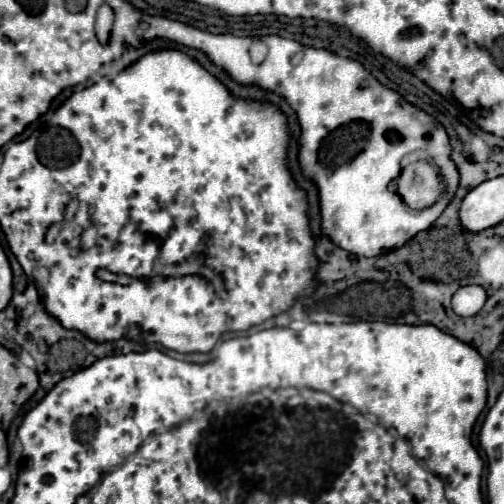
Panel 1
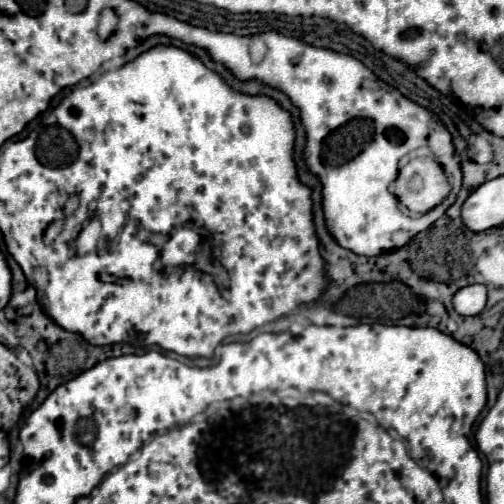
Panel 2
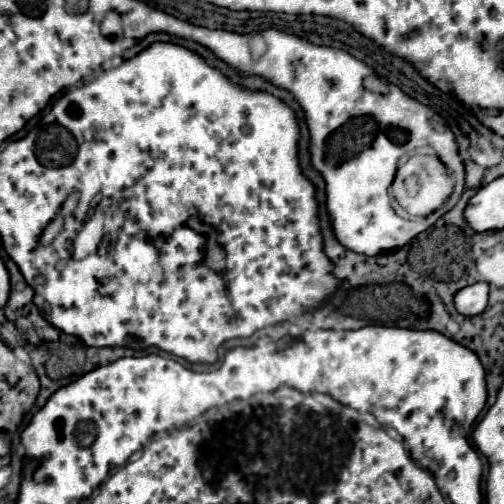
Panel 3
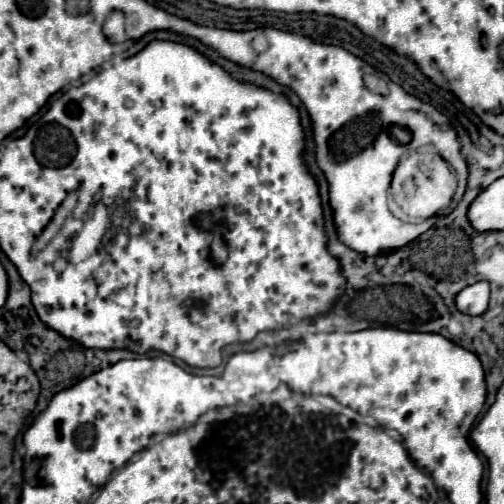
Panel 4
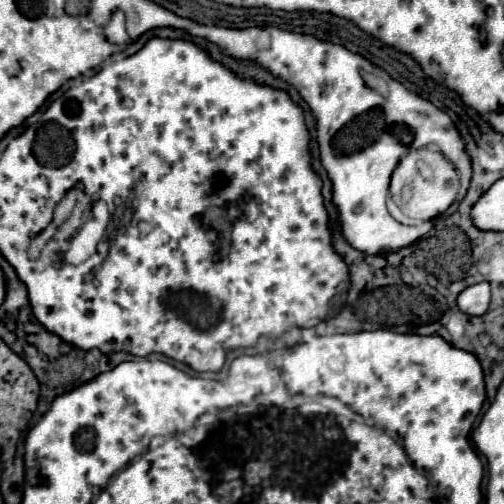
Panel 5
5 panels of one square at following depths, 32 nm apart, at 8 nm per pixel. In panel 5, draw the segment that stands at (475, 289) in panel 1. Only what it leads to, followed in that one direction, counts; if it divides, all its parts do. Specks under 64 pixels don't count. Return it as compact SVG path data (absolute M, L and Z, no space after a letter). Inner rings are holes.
M488 282L474 284L458 296L458 308L468 316L486 314L488 304L490 304L490 284Z

